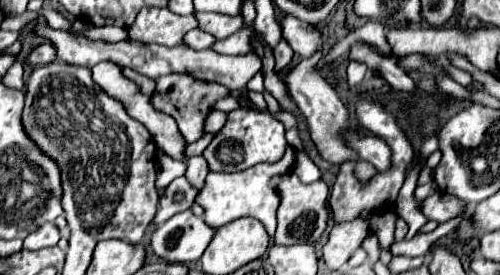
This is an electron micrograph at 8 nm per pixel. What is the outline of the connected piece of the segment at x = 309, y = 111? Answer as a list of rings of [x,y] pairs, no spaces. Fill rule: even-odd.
[[[317,53],[315,57],[303,59],[303,61],[297,63],[293,69],[289,69],[289,71],[285,73],[287,91],[289,91],[289,95],[295,99],[297,107],[303,111],[303,115],[307,117],[307,125],[309,125],[309,131],[311,131],[311,139],[313,139],[313,143],[317,145],[317,149],[319,149],[319,153],[323,155],[323,159],[329,161],[329,163],[335,163],[335,165],[341,165],[343,161],[353,159],[353,161],[357,161],[357,169],[355,169],[357,177],[359,177],[361,181],[367,181],[367,179],[371,179],[371,177],[377,173],[377,169],[375,169],[371,163],[361,161],[359,155],[357,155],[353,149],[349,149],[349,147],[345,145],[345,141],[343,141],[343,137],[341,137],[339,131],[349,127],[349,115],[347,115],[345,105],[341,103],[339,95],[335,93],[333,85],[321,77],[321,71],[317,69],[319,59],[321,59],[321,57],[319,57],[319,53]]]

